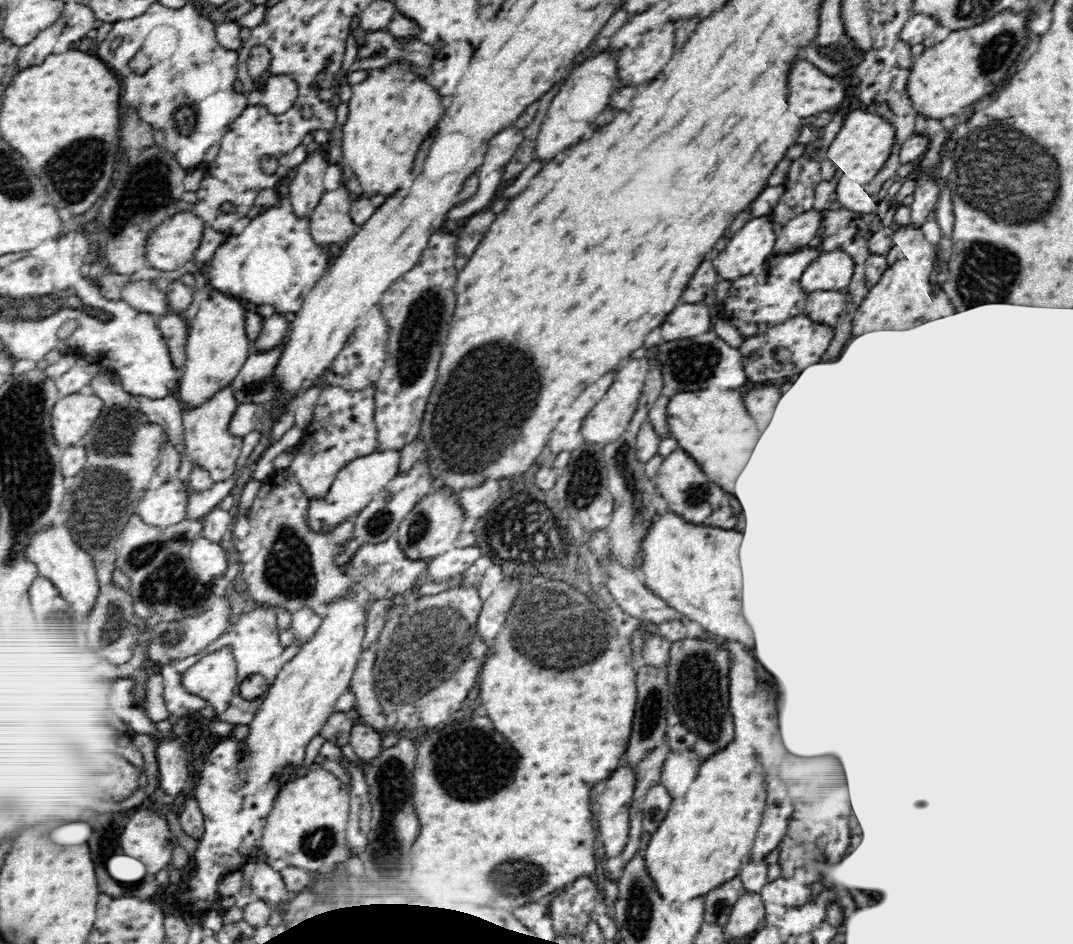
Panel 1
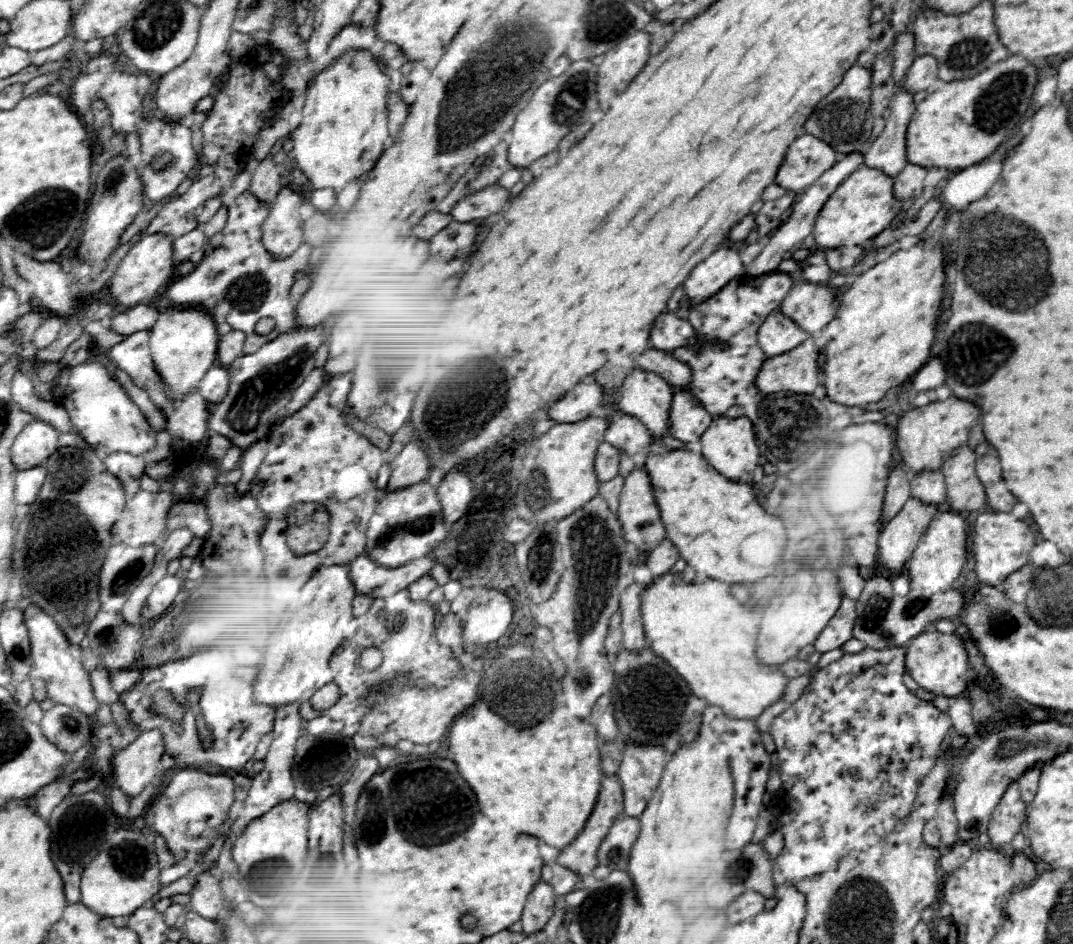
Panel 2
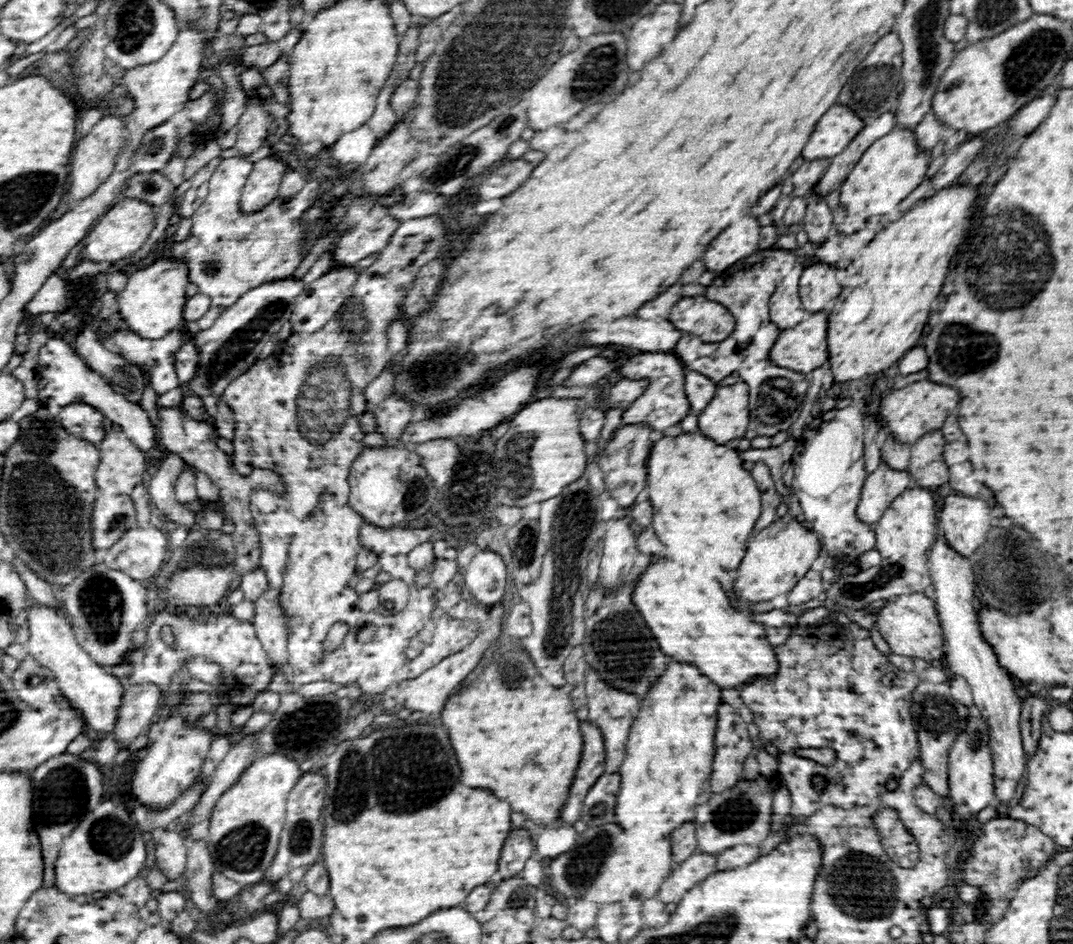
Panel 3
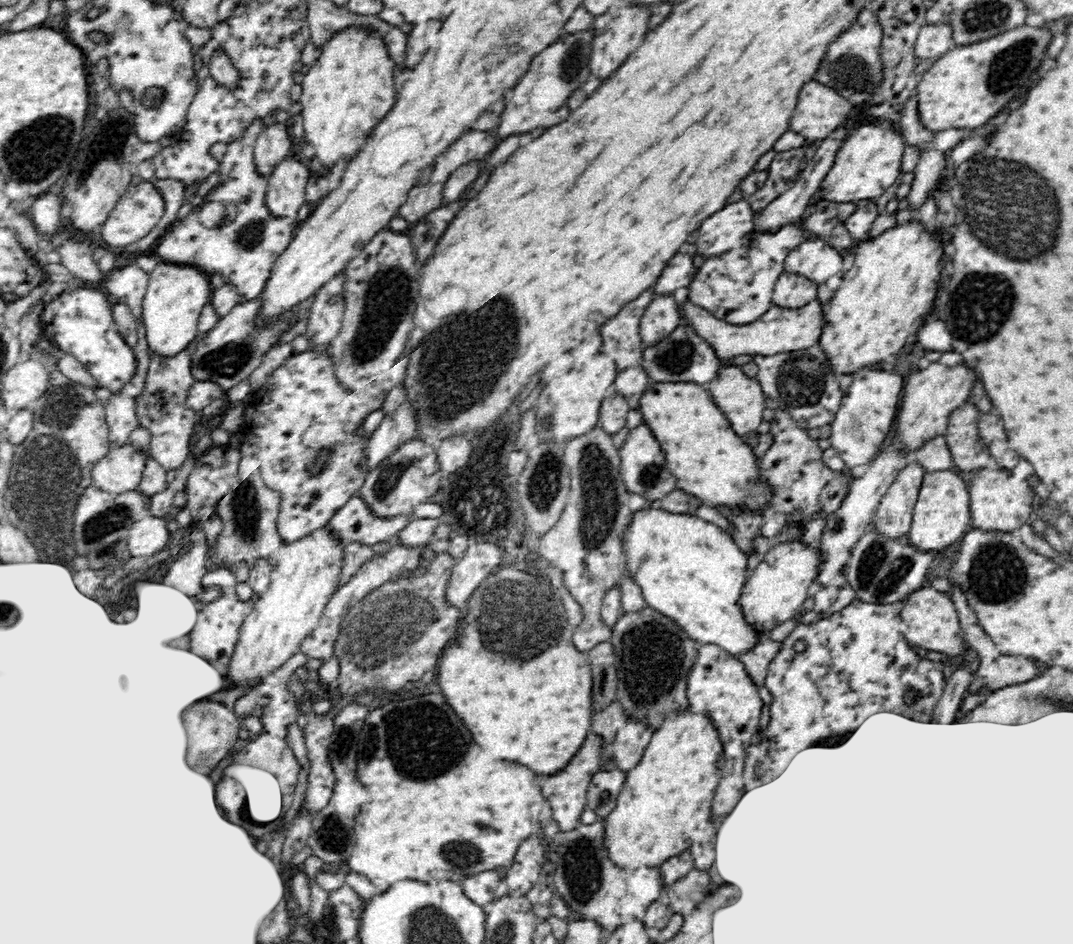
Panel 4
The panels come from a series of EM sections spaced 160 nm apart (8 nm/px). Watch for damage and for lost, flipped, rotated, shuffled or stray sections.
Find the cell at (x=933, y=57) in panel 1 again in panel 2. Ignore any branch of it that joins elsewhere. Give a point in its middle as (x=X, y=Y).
(x=961, y=122)

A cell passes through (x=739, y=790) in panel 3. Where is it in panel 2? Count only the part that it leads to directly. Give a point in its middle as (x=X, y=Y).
(x=737, y=871)

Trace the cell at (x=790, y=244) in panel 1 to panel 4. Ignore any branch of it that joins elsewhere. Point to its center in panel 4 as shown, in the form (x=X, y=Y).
(x=786, y=210)

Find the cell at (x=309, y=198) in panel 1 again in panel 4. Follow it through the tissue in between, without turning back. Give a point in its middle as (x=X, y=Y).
(x=274, y=144)

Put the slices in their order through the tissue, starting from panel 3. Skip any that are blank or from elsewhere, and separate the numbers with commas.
3, 2, 4, 1

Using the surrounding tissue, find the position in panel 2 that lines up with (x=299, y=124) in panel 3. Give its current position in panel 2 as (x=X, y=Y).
(x=314, y=149)

